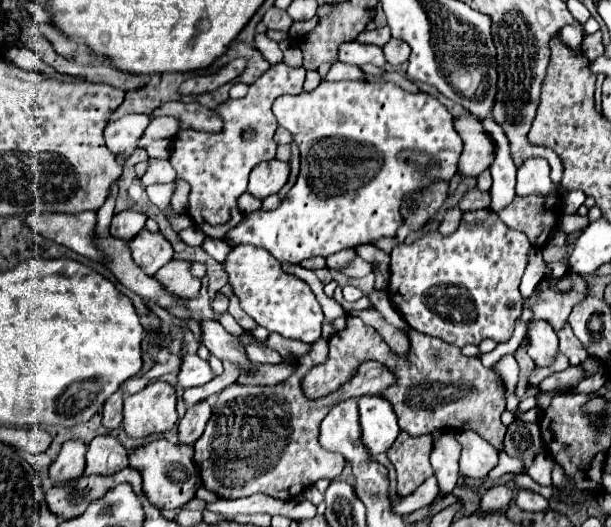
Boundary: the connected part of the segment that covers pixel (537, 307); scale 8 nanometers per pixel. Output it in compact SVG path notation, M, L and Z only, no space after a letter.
M572 275L574 289L570 289L570 293L554 293L554 283L556 281L558 279L546 277L540 283L542 291L534 293L528 299L528 307L534 311L534 319L548 321L554 327L554 331L558 331L566 323L572 305L582 301L582 297L586 297L586 293L588 293L584 281L578 275Z

